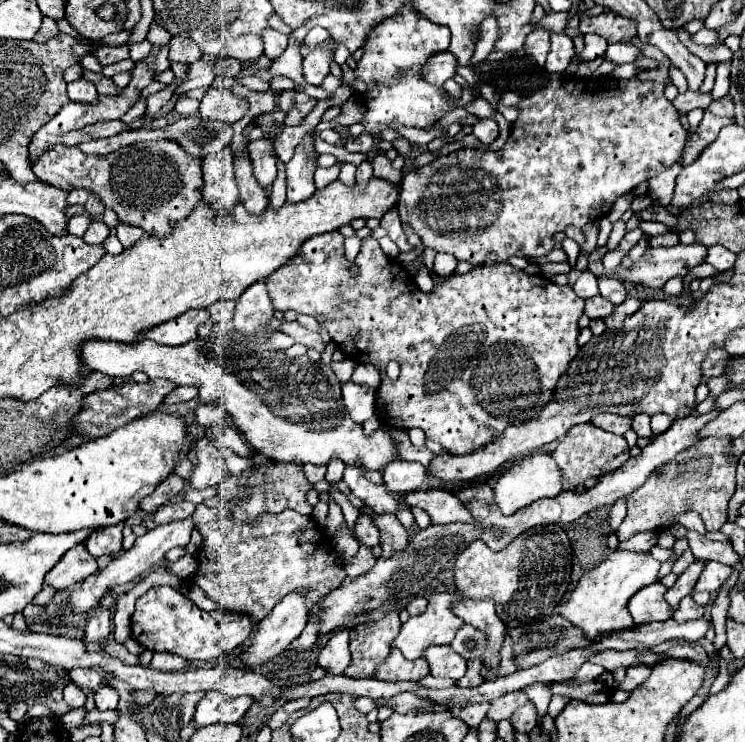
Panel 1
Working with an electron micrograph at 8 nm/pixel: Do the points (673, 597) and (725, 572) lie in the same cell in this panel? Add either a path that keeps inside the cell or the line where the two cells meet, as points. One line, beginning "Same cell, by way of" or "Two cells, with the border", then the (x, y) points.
Two cells, with the border (694, 591), (694, 588), (696, 588), (697, 581), (699, 580), (701, 573), (703, 573), (705, 565), (708, 563), (708, 560)

